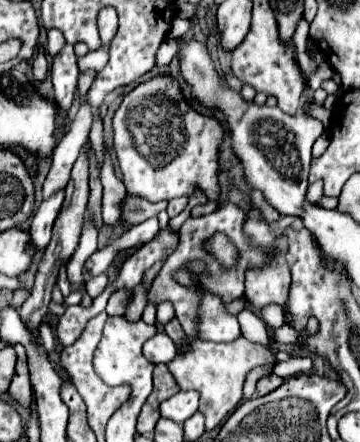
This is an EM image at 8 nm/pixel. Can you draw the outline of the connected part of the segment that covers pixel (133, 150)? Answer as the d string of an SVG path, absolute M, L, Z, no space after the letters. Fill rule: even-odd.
M151 78L131 90L113 118L115 128L115 152L123 176L127 194L149 198L151 202L171 200L175 196L191 196L193 186L201 186L207 192L209 200L219 200L219 144L223 142L225 130L215 118L197 114L183 98L181 88L171 78Z

